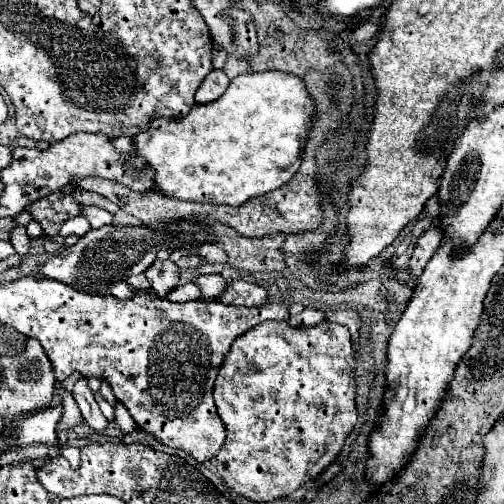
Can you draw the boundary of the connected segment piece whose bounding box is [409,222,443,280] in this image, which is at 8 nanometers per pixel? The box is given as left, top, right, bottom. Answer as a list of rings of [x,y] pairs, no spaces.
[[[437,222],[419,238],[417,246],[415,246],[415,252],[411,256],[411,264],[409,264],[409,270],[413,274],[413,280],[419,278],[419,274],[423,272],[425,264],[429,262],[429,258],[435,254],[435,250],[439,248],[441,244],[441,228],[437,228]]]

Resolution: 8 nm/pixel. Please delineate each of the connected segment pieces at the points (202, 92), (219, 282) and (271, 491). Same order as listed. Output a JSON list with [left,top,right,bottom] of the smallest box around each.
[[195,70,229,104],[195,274,227,298],[213,320,357,502]]

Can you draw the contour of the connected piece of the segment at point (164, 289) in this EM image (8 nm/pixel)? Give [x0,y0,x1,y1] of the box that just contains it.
[145,260,179,298]

